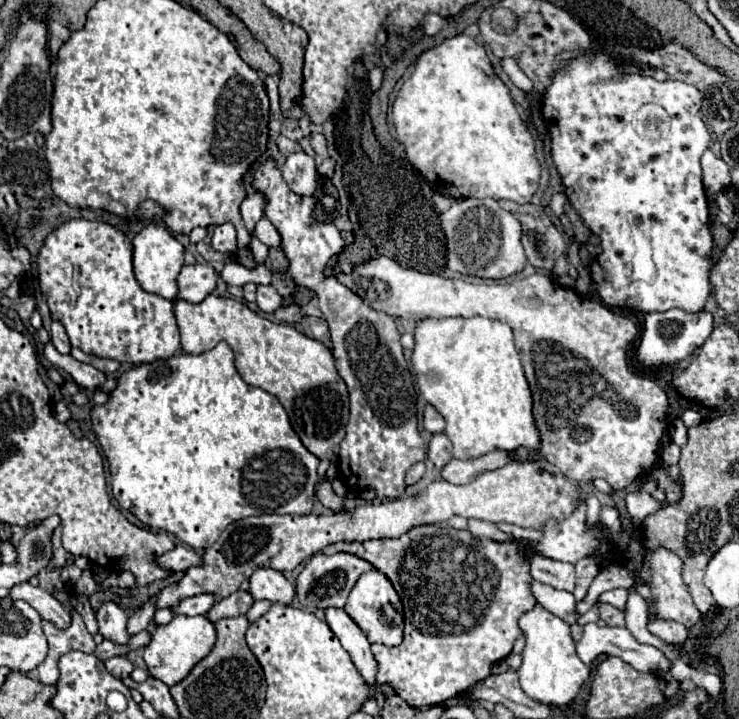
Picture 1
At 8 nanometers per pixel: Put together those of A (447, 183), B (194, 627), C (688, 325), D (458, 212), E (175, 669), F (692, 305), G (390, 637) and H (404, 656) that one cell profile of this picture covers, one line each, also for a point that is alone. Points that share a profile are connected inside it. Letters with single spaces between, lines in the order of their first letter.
A
B E
C
D
F
G
H

